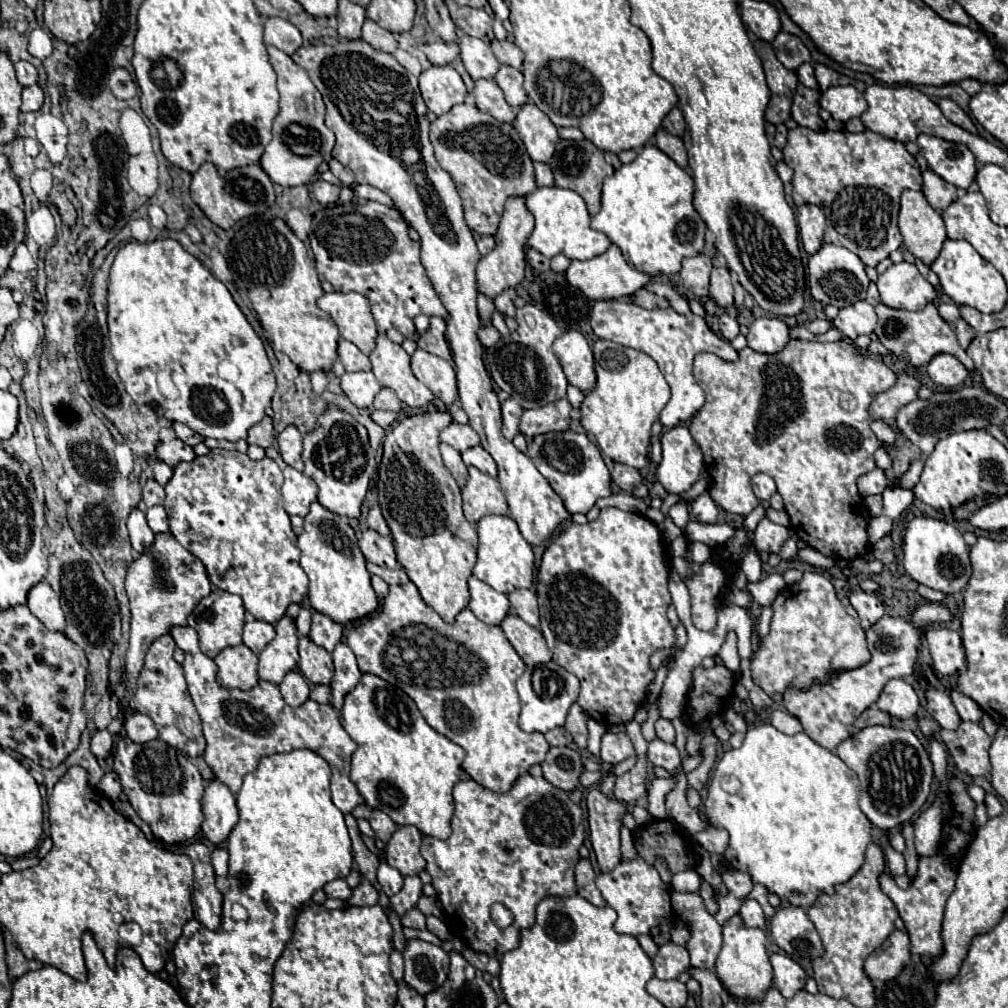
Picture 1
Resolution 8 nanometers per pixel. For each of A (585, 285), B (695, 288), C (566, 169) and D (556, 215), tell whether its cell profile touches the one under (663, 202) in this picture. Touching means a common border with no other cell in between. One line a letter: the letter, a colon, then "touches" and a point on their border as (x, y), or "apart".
A: touches (639, 269)
B: touches (684, 258)
C: touches (601, 191)
D: touches (599, 231)

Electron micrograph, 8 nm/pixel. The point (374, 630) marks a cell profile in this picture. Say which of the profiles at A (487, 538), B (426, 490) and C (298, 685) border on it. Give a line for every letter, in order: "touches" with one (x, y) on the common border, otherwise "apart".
A: apart
B: touches (432, 607)
C: apart

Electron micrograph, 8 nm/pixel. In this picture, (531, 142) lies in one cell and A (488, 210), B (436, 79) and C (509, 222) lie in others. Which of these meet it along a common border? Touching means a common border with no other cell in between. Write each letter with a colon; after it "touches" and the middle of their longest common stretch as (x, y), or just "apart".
A: touches (522, 142)
B: apart
C: apart

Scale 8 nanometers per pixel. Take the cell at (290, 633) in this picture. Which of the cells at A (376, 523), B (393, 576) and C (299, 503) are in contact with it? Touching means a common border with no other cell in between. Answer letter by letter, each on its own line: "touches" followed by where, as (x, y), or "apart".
A: apart
B: apart
C: apart

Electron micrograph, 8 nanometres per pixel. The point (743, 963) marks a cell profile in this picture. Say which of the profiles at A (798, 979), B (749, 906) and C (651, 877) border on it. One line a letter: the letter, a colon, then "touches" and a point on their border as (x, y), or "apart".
A: touches (772, 968)
B: touches (749, 925)
C: touches (720, 948)

